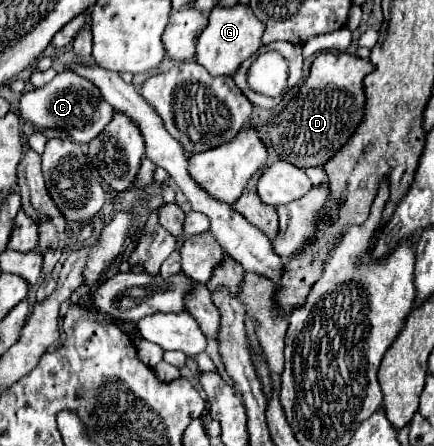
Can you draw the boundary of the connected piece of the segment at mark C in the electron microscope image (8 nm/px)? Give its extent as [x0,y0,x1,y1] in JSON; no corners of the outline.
[19,71,113,143]

